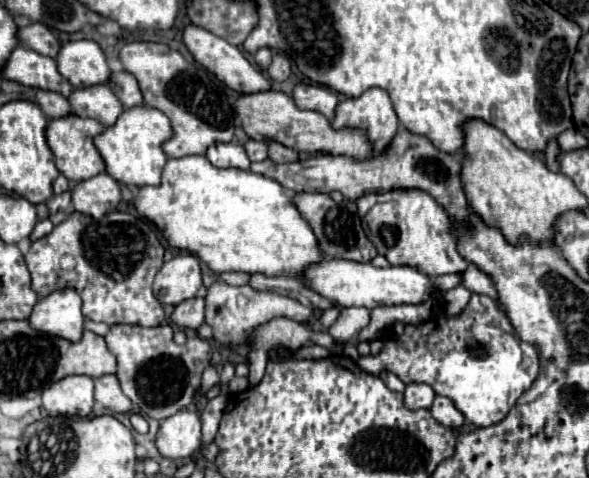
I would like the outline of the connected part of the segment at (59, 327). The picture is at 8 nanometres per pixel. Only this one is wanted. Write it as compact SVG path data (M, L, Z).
M74 289L54 291L36 303L30 315L30 325L48 335L80 341L84 331L84 315L80 309L82 301Z

